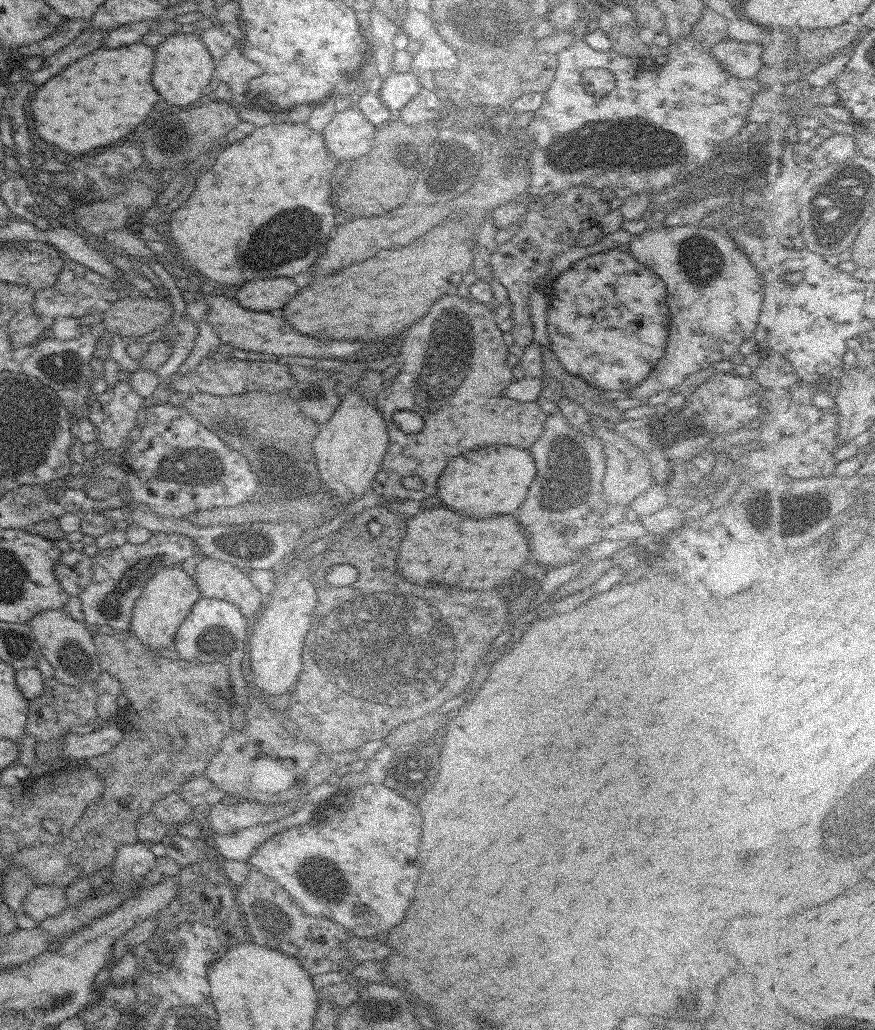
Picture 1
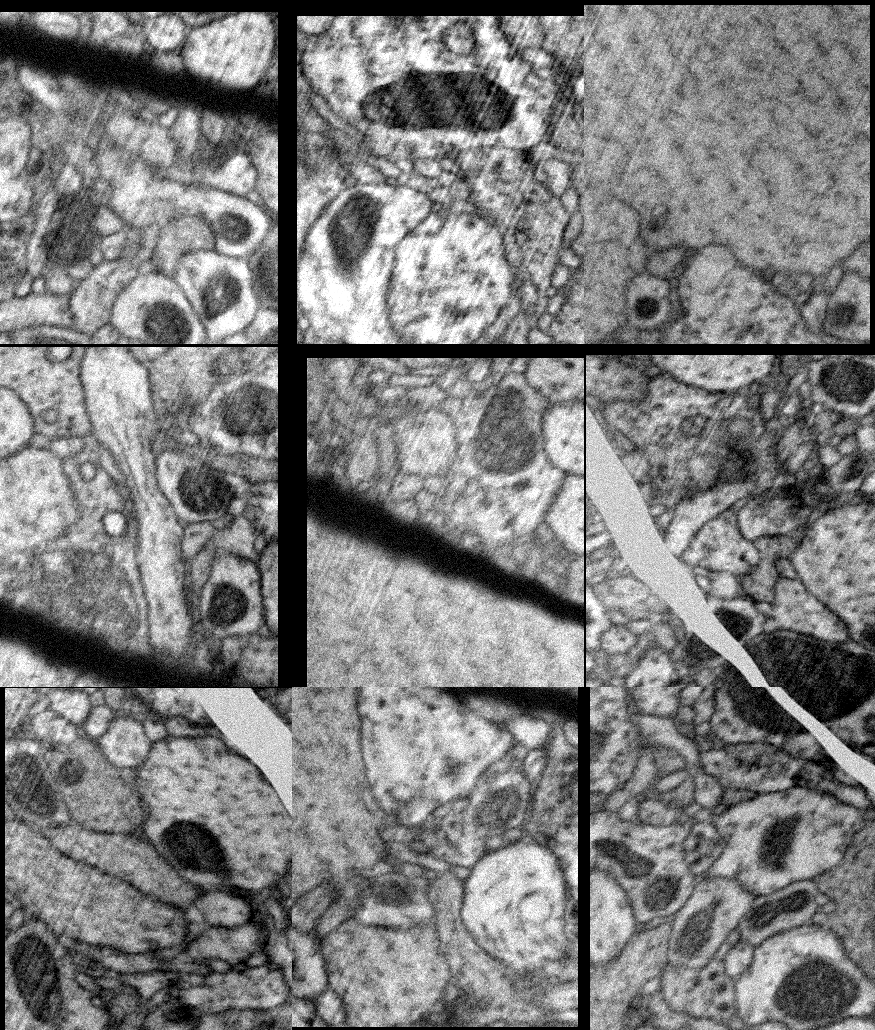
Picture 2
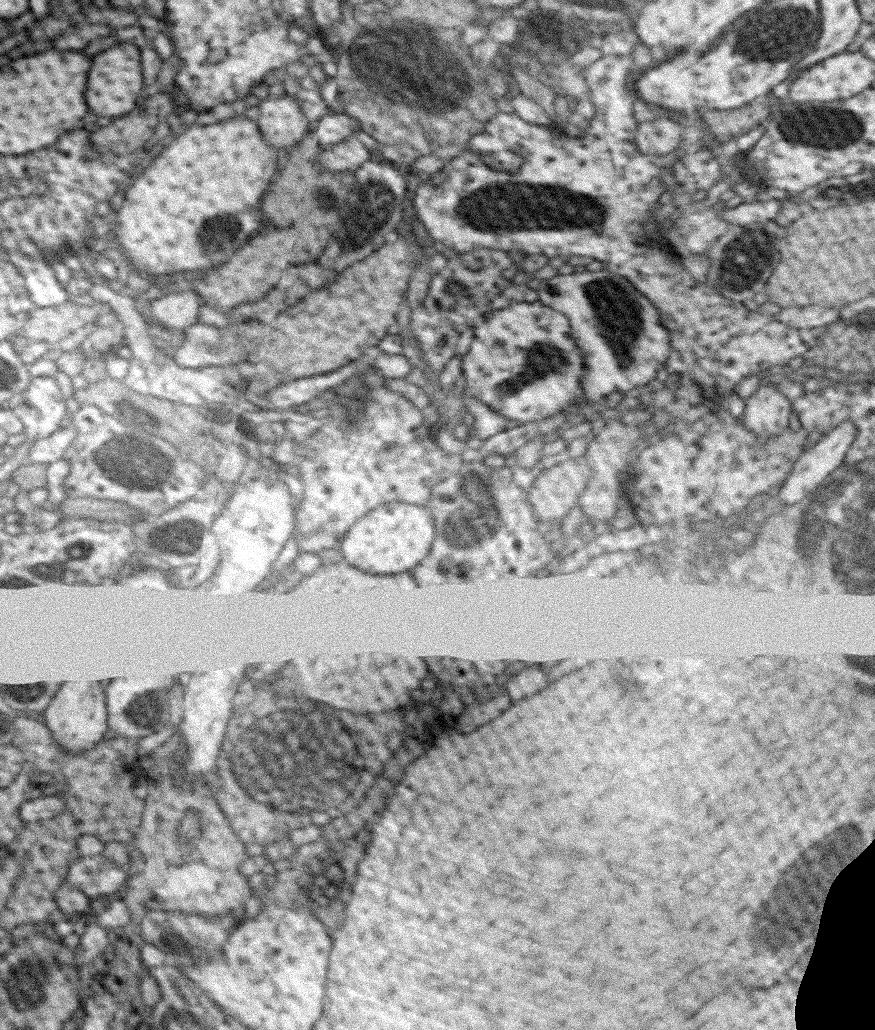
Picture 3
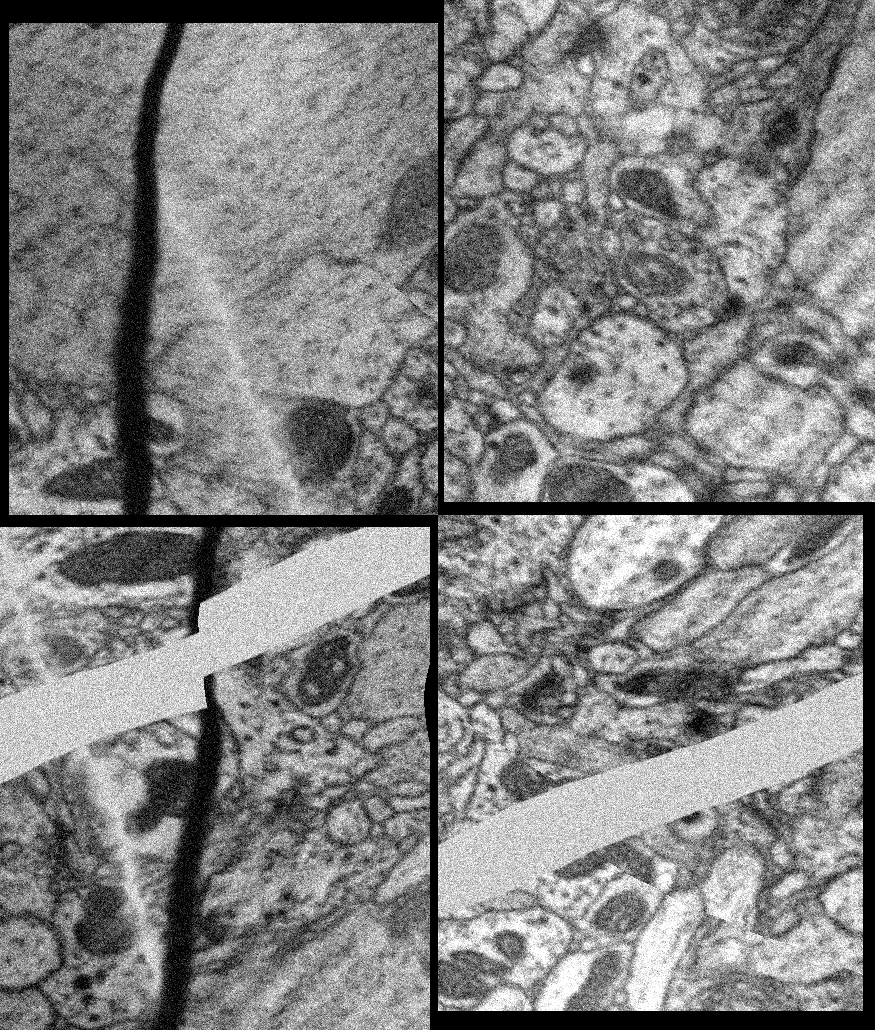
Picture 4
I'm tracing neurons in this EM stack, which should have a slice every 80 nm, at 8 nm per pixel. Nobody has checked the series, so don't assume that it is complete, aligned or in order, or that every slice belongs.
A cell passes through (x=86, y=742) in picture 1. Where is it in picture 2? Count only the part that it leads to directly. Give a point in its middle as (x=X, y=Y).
(x=59, y=27)

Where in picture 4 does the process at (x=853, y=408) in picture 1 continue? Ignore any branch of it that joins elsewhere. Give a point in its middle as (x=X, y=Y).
(x=349, y=824)

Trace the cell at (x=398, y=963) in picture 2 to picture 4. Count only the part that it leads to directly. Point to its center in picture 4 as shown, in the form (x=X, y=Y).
(x=756, y=424)

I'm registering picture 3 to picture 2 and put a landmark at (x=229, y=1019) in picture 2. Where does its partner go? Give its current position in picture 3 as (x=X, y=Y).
(x=177, y=409)

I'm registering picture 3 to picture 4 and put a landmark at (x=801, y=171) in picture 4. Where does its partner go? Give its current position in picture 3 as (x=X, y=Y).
(x=341, y=936)

